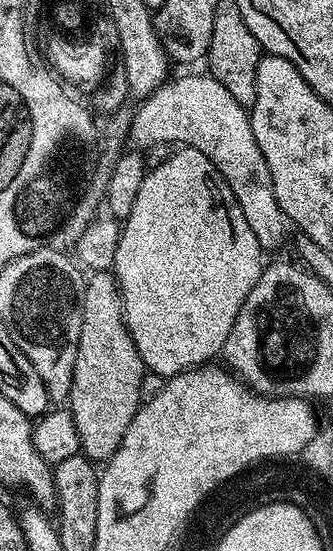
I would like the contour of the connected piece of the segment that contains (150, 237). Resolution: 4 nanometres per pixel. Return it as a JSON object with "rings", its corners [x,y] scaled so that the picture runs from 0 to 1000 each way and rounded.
{"rings":[[[535,265],[474,305],[438,309],[405,372],[360,416],[333,492],[363,523],[363,552],[393,619],[405,619],[405,633],[438,668],[517,684],[649,653],[676,632],[730,546],[742,546],[742,532],[766,525],[790,483],[778,437],[742,410],[730,379],[718,379],[706,350],[694,350],[658,307],[598,270]]]}

